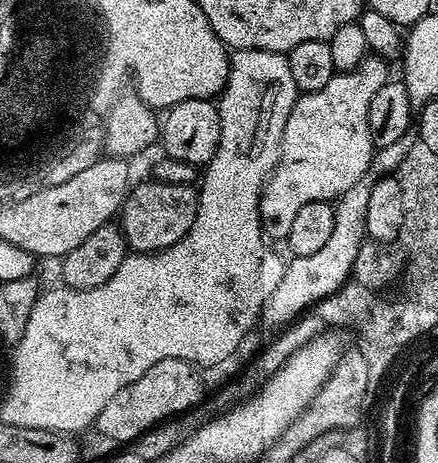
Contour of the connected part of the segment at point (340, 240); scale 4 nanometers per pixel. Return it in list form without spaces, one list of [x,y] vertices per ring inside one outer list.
[[[409,133],[401,137],[401,141],[393,141],[393,145],[378,148],[371,157],[371,164],[365,177],[361,177],[357,185],[345,189],[345,193],[334,200],[335,220],[329,241],[325,241],[325,245],[317,249],[317,253],[294,256],[284,266],[283,276],[277,289],[273,289],[272,296],[269,297],[269,301],[265,301],[263,306],[262,326],[277,327],[276,329],[286,328],[299,319],[308,308],[319,303],[323,298],[337,293],[343,287],[351,276],[361,245],[368,238],[365,213],[369,209],[369,193],[373,193],[373,185],[378,179],[394,176],[400,170],[401,161],[405,160],[405,155],[416,142],[416,136]]]

